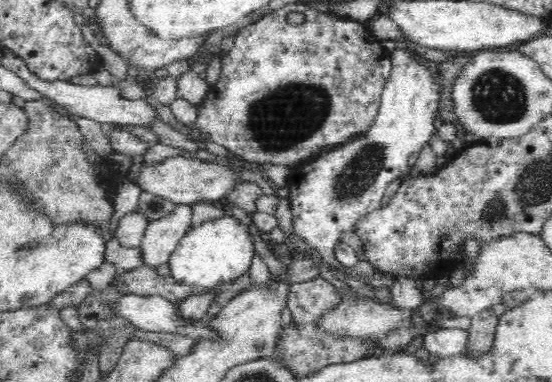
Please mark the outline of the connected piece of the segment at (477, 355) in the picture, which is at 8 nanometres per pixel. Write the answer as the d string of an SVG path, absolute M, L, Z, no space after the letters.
M491 308L483 309L471 317L471 327L468 329L468 347L466 348L467 357L471 360L480 360L491 352L498 323L499 317Z

